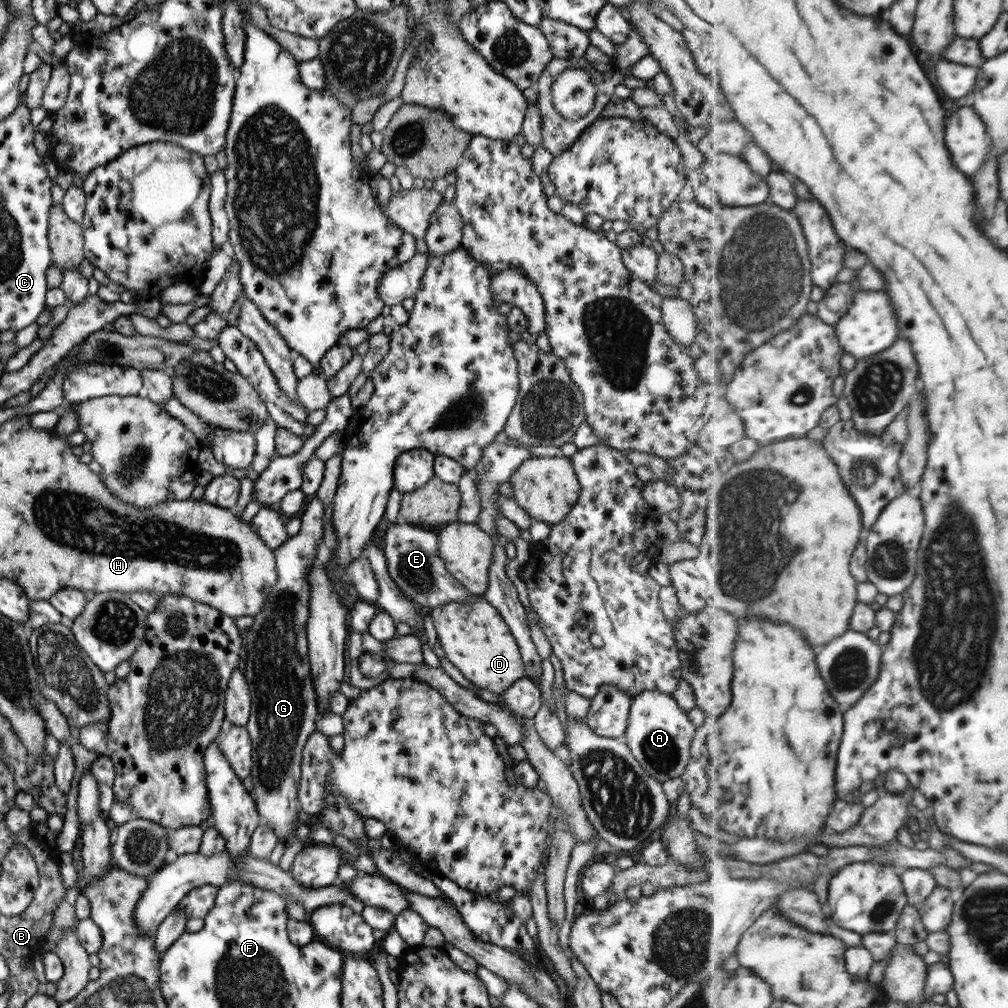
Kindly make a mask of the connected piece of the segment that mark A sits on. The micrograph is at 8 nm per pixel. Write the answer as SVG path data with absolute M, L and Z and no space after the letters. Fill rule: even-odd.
M644 690L631 702L628 726L623 738L641 767L661 783L682 776L688 764L690 745L697 730L698 718L679 707L671 694Z

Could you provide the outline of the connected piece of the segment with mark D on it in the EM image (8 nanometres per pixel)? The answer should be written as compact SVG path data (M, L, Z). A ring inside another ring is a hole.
M482 596L474 602L450 602L428 611L428 614L434 620L446 658L476 687L501 695L526 676L514 635L498 610Z

